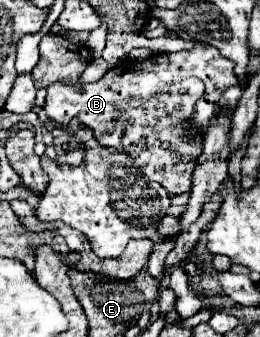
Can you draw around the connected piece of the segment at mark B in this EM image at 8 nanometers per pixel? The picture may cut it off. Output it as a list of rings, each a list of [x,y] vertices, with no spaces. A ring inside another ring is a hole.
[[[200,45],[188,51],[170,53],[170,55],[152,55],[138,67],[126,69],[126,67],[114,67],[110,69],[100,81],[86,85],[64,85],[56,83],[46,89],[46,101],[42,109],[46,115],[60,125],[68,125],[72,118],[78,117],[82,125],[90,127],[94,131],[94,137],[104,147],[114,147],[120,151],[120,125],[114,123],[114,117],[120,113],[126,113],[128,109],[136,107],[142,99],[150,97],[152,93],[158,93],[164,89],[164,85],[170,85],[172,81],[180,81],[186,77],[198,77],[204,81],[206,91],[204,97],[198,101],[192,125],[198,125],[200,131],[206,131],[208,121],[220,113],[220,109],[234,109],[236,101],[242,97],[244,87],[240,85],[238,77],[234,77],[234,63],[220,55],[216,47]],[[56,89],[56,91],[54,91]],[[76,89],[76,91],[74,91]]]

